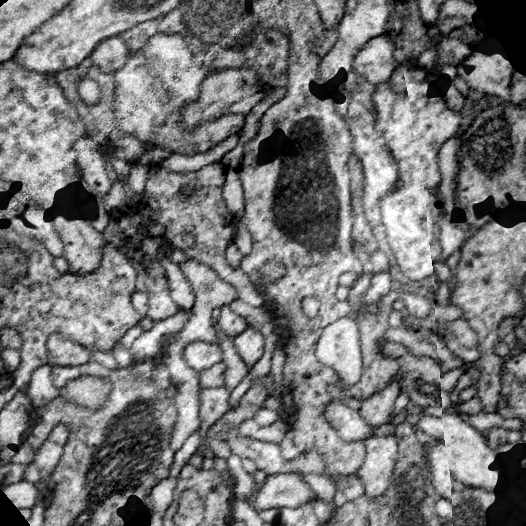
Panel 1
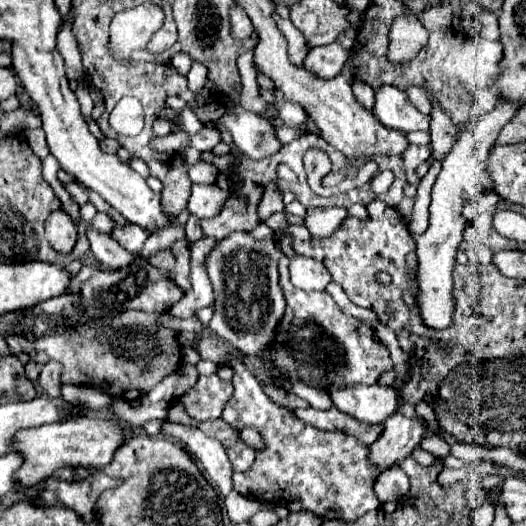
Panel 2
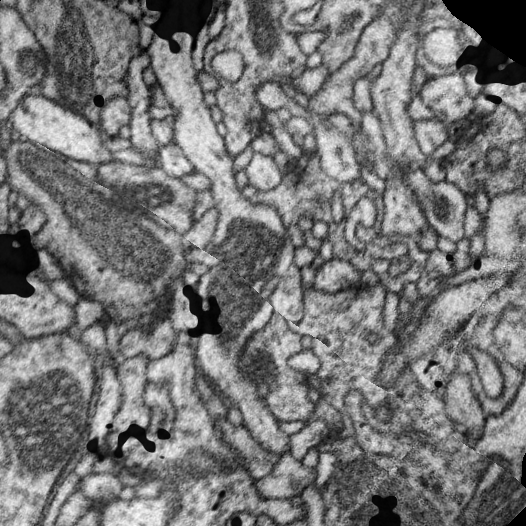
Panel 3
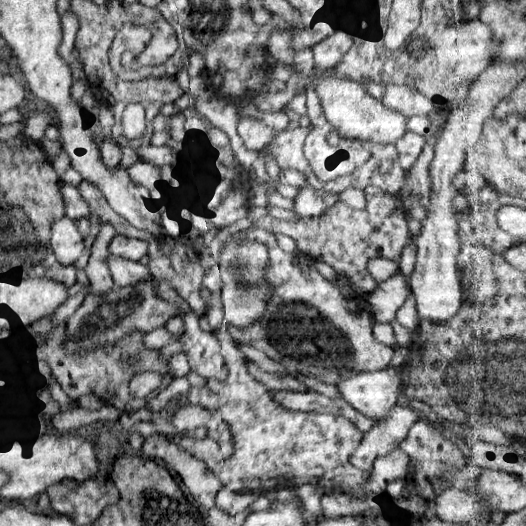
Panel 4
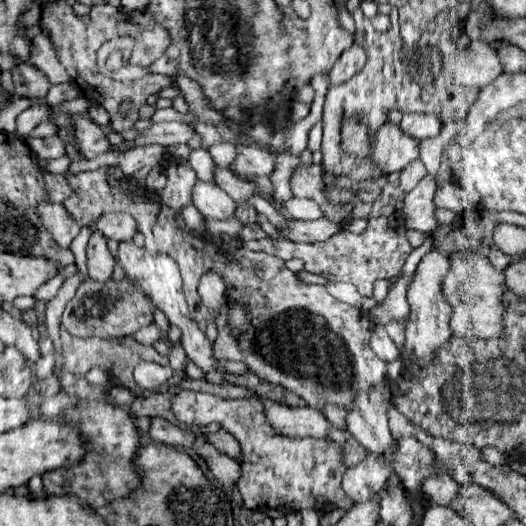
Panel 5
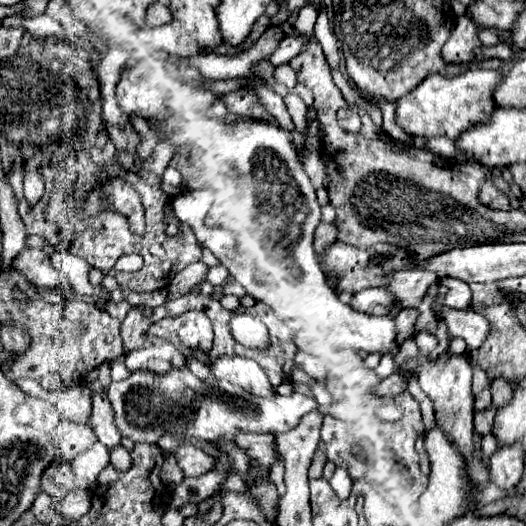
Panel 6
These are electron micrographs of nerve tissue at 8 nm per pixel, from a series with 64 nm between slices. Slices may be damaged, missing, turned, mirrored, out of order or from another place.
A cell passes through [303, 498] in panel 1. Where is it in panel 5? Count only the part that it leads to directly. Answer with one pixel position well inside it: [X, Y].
[90, 137]

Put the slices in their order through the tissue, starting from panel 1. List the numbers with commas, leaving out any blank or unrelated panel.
1, 5, 4, 2, 3, 6

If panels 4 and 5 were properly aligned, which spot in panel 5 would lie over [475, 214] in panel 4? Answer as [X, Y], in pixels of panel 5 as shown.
[468, 227]

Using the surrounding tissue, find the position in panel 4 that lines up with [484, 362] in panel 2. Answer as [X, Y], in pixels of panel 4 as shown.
[486, 346]

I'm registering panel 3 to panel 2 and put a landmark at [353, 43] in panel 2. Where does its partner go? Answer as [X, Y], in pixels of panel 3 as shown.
[455, 136]

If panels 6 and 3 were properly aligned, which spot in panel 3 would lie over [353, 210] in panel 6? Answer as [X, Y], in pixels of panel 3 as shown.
[172, 261]

